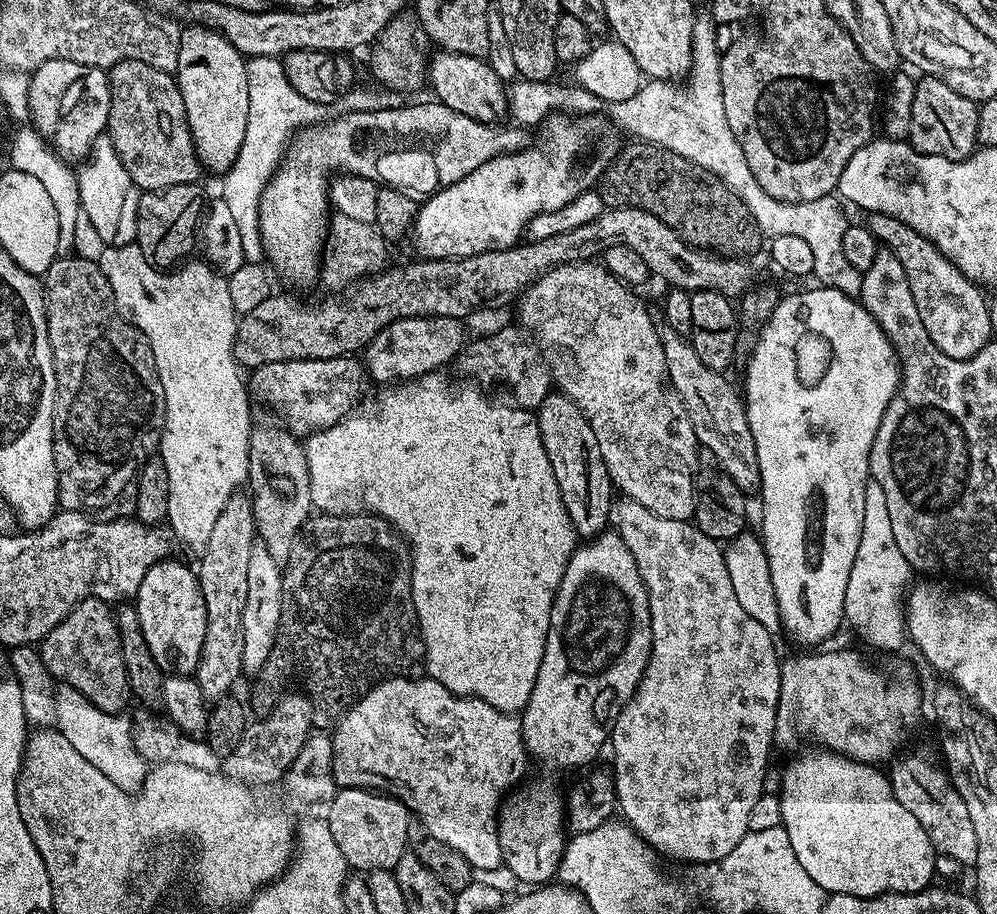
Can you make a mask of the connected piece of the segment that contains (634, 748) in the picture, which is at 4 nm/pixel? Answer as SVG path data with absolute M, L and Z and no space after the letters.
M620 498L614 504L614 528L615 531L619 532L622 542L626 542L630 554L634 554L634 562L638 562L638 574L642 574L642 582L648 591L650 626L652 627L652 653L648 659L644 677L640 680L639 686L636 687L636 693L629 698L628 705L622 709L618 714L618 718L612 723L612 731L610 733L610 749L612 748L612 767L610 768L615 777L618 812L622 817L623 823L630 825L651 849L657 850L660 854L662 852L666 856L674 856L678 860L689 860L692 864L709 864L709 866L715 866L719 864L722 858L726 858L726 854L730 854L730 850L734 850L734 846L738 846L738 842L742 842L742 838L746 835L750 826L750 813L753 812L754 805L758 803L761 796L765 795L766 792L766 788L764 788L764 775L768 772L768 759L771 758L772 752L774 753L774 730L776 729L778 698L780 697L780 666L782 660L781 657L776 657L776 644L772 641L775 640L773 633L768 632L766 626L762 626L762 622L754 622L754 618L750 618L750 614L746 614L746 610L742 610L742 605L738 603L738 597L734 594L734 586L730 584L730 570L726 570L724 548L717 541L711 540L706 534L702 534L702 530L697 528L695 523L687 520L662 518L658 514L646 510L646 506L642 506L642 502Z

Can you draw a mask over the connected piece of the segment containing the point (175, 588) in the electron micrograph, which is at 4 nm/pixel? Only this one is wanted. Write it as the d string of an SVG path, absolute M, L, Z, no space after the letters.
M176 559L159 560L146 570L146 578L142 578L142 586L138 586L134 597L134 607L138 622L142 622L142 634L146 634L146 646L150 646L150 654L154 654L161 669L172 674L192 674L202 658L206 606L199 575Z

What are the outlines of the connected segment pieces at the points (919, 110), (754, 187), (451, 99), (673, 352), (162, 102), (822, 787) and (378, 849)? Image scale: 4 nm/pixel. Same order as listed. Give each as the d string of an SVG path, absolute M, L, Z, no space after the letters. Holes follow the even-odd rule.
M924 74L916 80L908 140L912 147L927 156L962 161L978 147L979 117L977 101L958 94L958 90L950 90L950 86L946 86L946 82L938 77Z
M701 11L694 22L692 71L688 73L686 82L679 84L671 80L649 79L641 83L634 98L608 104L608 119L621 133L628 135L629 132L637 141L670 150L702 166L702 170L714 174L744 203L757 229L764 230L767 224L776 224L775 235L794 234L810 245L810 251L814 253L812 276L820 279L817 281L823 287L842 290L842 294L847 296L859 297L864 273L850 266L850 258L846 258L844 239L850 219L844 213L845 205L841 197L833 194L814 198L814 202L782 202L766 194L766 190L758 184L754 170L750 170L750 162L746 162L746 154L742 154L742 146L738 146L738 138L734 138L730 122L726 122L720 73L722 48L719 43L716 45L716 40L718 41L716 19L712 17L711 11Z
M437 51L428 66L430 88L436 91L435 99L466 118L474 118L483 124L499 124L509 115L508 93L505 81L494 74L487 59L467 56L457 52Z
M665 327L661 331L660 341L666 354L668 380L675 392L680 393L697 441L716 455L720 469L734 478L734 486L738 486L745 494L759 493L760 467L756 439L754 434L750 434L748 410L737 385L735 388L725 373L710 370L710 366L698 358L691 342L678 335L673 328Z
M123 60L110 70L112 101L108 115L107 135L122 160L133 185L145 192L157 192L170 186L195 184L201 178L202 161L196 152L194 138L186 118L186 106L182 102L180 88L173 73L163 72L141 60Z
M812 750L805 756L797 755L792 765L784 772L780 784L784 789L778 792L780 798L780 823L798 854L806 874L824 885L825 893L837 891L835 880L848 880L847 887L860 889L868 894L880 894L888 890L898 892L922 892L933 883L936 876L936 857L930 842L930 834L922 830L922 822L894 798L892 781L880 773L879 767L863 764L831 750ZM848 856L849 868L840 869Z
M340 788L327 805L326 819L342 858L346 858L349 869L367 874L383 868L395 869L396 863L409 851L408 807L396 797L381 794L370 788Z

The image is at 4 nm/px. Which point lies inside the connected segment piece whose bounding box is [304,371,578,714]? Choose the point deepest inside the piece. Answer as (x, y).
(466, 482)

